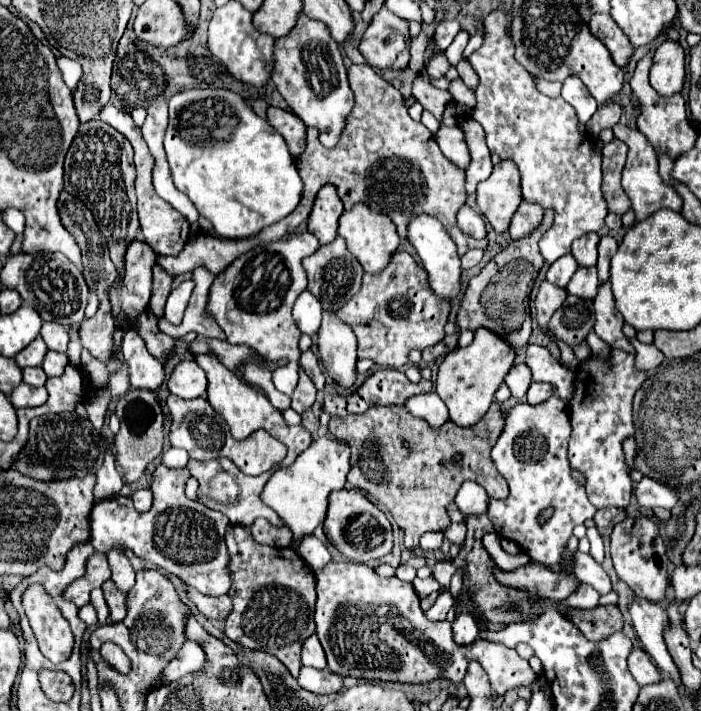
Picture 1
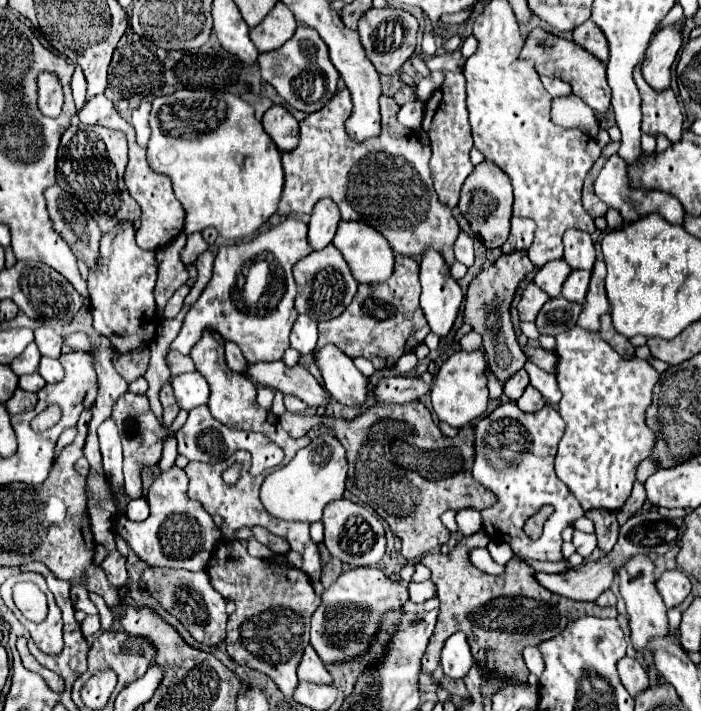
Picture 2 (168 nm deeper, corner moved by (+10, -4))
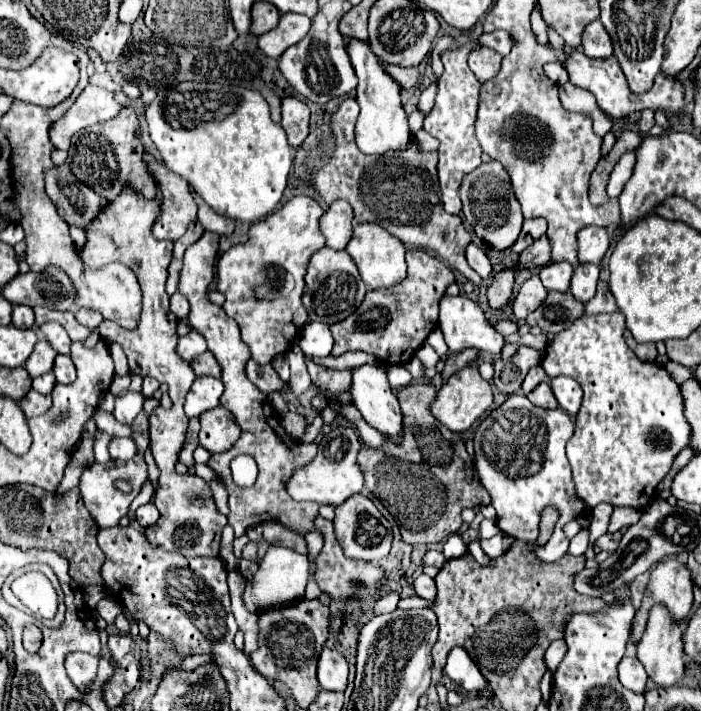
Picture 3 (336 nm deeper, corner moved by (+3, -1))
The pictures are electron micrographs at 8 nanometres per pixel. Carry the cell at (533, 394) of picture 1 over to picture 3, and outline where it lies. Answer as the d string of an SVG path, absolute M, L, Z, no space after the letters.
M542 381L532 393L528 393L526 395L536 407L542 407L542 409L556 409L558 407L558 401L554 399L554 395L552 395L552 389L550 389L550 385L546 383L546 381Z

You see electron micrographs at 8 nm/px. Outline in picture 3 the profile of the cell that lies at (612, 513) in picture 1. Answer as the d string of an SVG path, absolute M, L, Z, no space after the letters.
M616 531L616 533L606 533L606 535L600 537L600 541L596 541L596 545L598 545L602 551L610 551L610 553L612 553L612 551L616 551L620 539L622 539L622 533L620 533L620 531Z

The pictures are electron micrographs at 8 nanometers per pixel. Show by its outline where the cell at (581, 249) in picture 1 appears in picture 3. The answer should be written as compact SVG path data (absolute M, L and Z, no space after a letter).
M584 227L578 233L578 261L600 265L610 245L610 237L604 227Z

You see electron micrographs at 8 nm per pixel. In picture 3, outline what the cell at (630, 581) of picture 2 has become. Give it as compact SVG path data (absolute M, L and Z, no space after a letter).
M652 605L648 611L648 627L644 629L644 637L638 641L638 659L644 665L648 677L658 687L676 685L684 675L684 649L682 649L682 629L676 621L668 617L668 609L664 605Z

